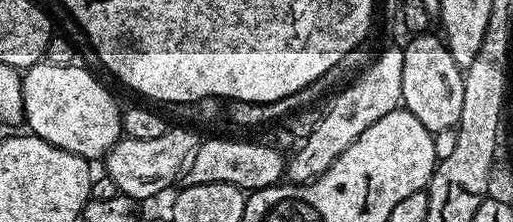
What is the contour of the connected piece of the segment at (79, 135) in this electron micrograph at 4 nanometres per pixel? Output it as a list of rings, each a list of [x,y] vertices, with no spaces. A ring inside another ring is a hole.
[[[45,62],[25,69],[22,76],[24,124],[33,135],[57,148],[97,162],[123,139],[122,113],[114,96],[86,68],[77,63],[52,66]]]

